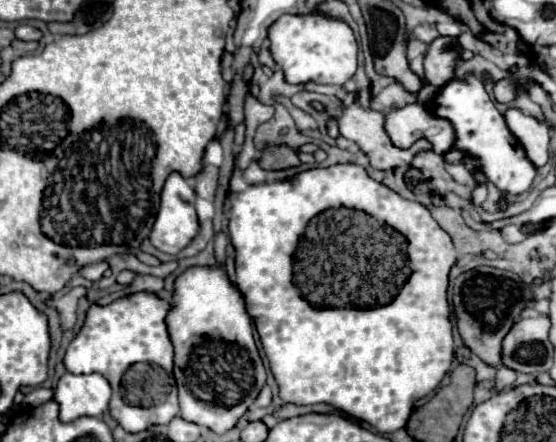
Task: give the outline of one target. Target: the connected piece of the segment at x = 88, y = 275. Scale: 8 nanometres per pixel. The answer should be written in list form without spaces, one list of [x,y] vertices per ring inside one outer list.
[[[102,261],[97,264],[85,266],[83,271],[81,271],[81,275],[91,282],[96,282],[103,277],[104,271],[109,268],[109,264],[106,261]]]

